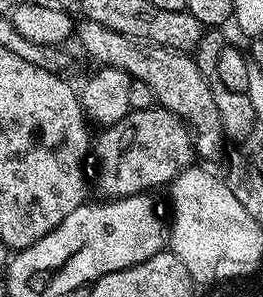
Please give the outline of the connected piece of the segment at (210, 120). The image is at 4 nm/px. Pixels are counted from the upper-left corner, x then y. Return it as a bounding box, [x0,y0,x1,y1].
[75,21,227,159]

